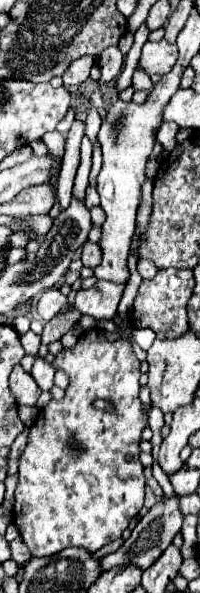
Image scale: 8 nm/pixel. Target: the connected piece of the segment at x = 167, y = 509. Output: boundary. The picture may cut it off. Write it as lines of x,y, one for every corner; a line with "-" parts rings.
162,496
162,502
156,502
150,512
136,524
136,528
132,530
130,538
112,554
102,558
102,570
110,570
114,566
128,566
130,562
134,562
136,566
140,566
142,570
146,570
148,566
152,566
158,556
164,552
164,548
174,540
174,536
180,532
182,526
182,512
178,508
180,498
178,496

